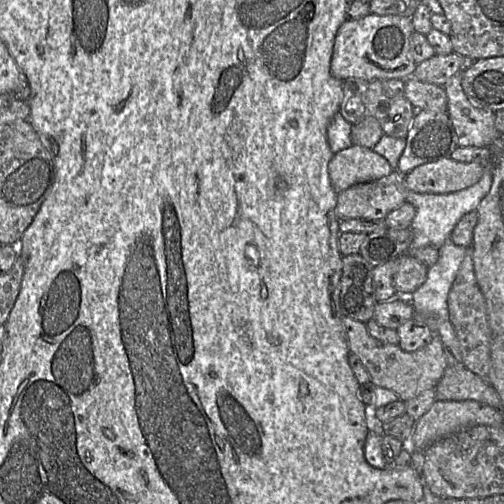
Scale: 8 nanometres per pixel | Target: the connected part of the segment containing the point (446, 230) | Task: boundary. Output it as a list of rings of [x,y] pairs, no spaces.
[[[492,164],[485,166],[484,173],[480,180],[469,188],[448,194],[419,194],[409,192],[406,203],[415,208],[415,217],[410,225],[413,234],[410,251],[426,246],[433,246],[440,249],[450,239],[451,233],[459,220],[469,212],[476,211],[480,202],[489,193],[492,185]]]

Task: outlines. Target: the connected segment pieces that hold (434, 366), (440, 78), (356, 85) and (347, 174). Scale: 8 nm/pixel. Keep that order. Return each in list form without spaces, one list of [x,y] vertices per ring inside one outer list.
[[[343,317],[343,324],[349,346],[349,352],[356,355],[370,375],[375,386],[395,392],[399,399],[407,402],[422,392],[434,389],[442,378],[448,363],[440,338],[434,334],[431,342],[414,352],[406,352],[399,345],[386,344],[372,337],[366,323]]]
[[[454,52],[446,55],[435,54],[419,63],[412,76],[422,82],[444,86],[454,74],[462,71],[464,57]]]
[[[405,79],[345,80],[339,113],[351,125],[367,117],[374,117],[380,123],[384,135],[405,138],[415,115],[414,106],[405,96],[404,85]]]
[[[352,144],[334,154],[328,172],[332,187],[341,193],[356,184],[388,176],[393,169],[384,157],[372,149]]]

